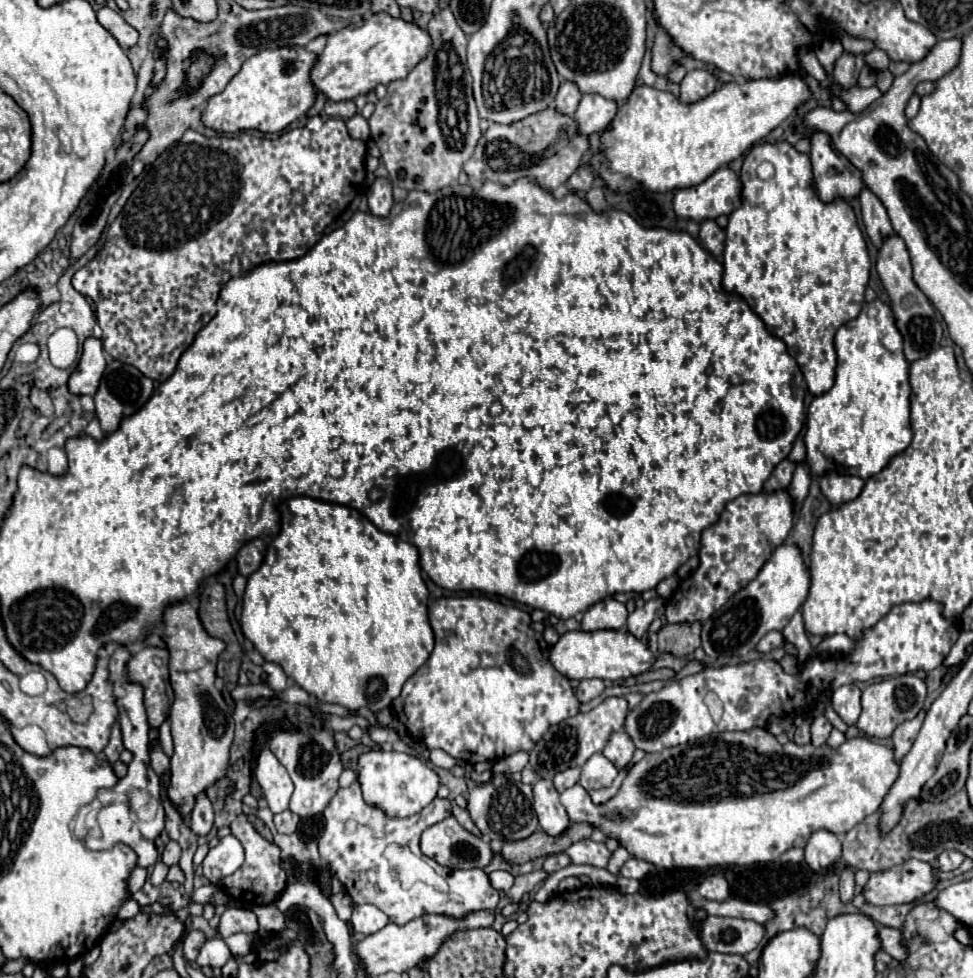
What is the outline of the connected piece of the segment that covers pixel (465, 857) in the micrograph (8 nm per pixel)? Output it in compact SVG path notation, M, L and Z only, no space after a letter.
M453 815L423 831L421 851L451 869L483 869L493 855L489 843L463 829Z

